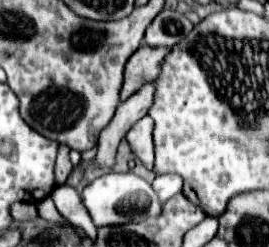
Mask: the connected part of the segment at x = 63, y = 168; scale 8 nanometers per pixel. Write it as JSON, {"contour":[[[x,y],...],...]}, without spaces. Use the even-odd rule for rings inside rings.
{"contour":[[[59,146],[57,164],[55,164],[55,182],[57,182],[57,186],[59,186],[59,184],[65,184],[67,176],[71,174],[71,170],[73,170],[73,164],[71,164],[71,160],[67,158],[67,146]]]}

